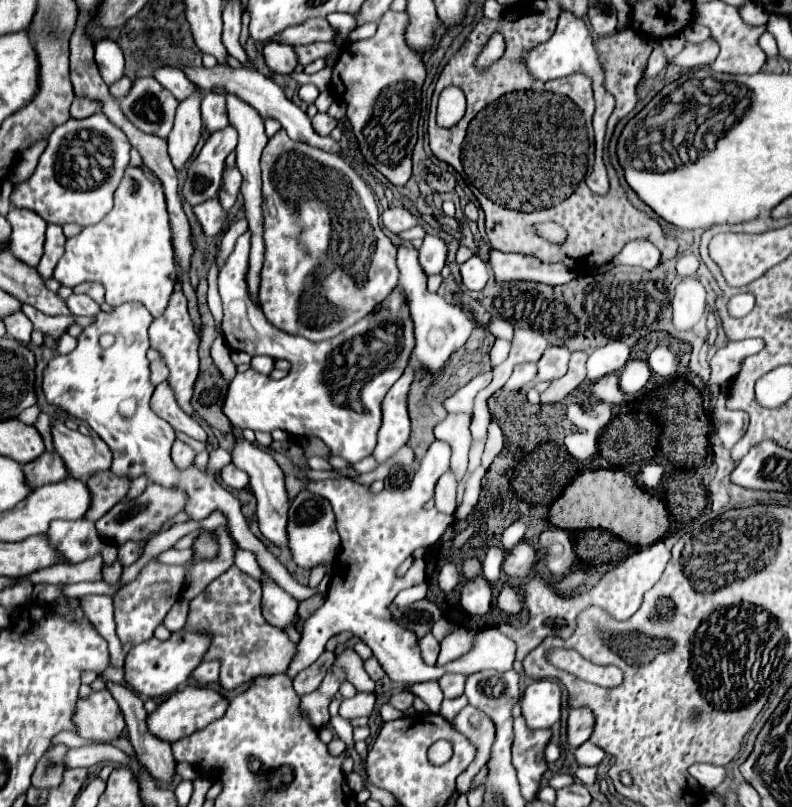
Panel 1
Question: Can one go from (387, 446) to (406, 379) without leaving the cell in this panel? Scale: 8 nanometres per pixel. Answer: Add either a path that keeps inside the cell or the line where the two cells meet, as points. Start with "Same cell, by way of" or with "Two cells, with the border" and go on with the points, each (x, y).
Same cell, by way of (390, 413)

